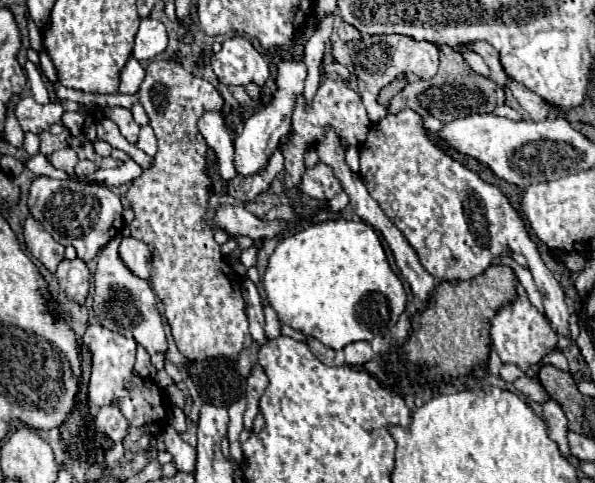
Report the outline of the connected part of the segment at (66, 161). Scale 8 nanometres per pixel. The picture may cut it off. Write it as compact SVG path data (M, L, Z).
M66 146L51 155L50 163L56 169L71 175L74 173L75 166L78 163L78 156L73 148Z

